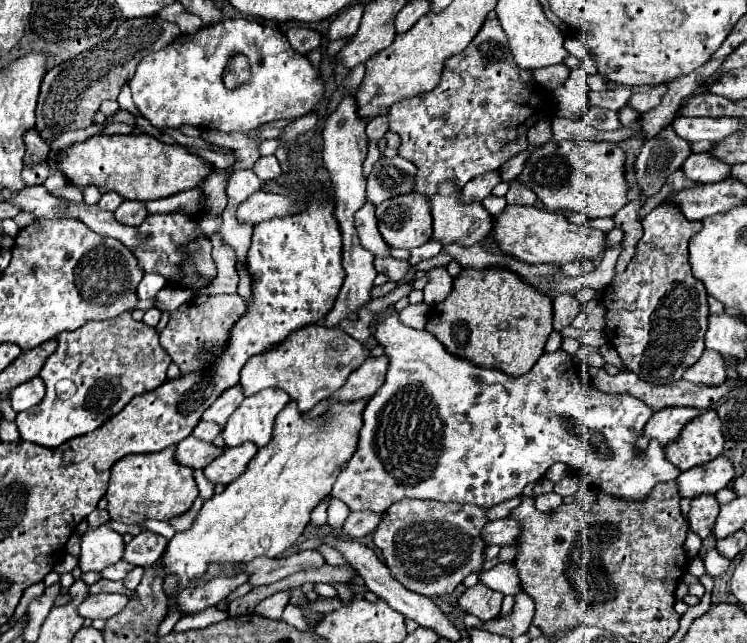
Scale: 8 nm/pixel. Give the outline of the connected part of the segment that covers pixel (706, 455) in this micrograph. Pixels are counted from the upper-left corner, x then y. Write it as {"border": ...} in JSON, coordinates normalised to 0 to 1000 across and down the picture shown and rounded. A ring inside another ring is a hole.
{"border":[[[948,636],[913,664],[910,677],[889,695],[889,708],[910,733],[921,733],[929,723],[942,723],[959,714],[967,695],[969,680],[964,652],[956,636]]]}

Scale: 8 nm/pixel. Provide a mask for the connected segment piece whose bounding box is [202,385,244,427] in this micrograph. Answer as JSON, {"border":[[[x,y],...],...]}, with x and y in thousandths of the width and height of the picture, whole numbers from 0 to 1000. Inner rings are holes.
{"border":[[[316,599],[316,602],[305,605],[300,617],[289,621],[289,627],[284,627],[284,630],[273,639],[270,652],[273,652],[273,655],[281,655],[281,658],[289,658],[289,661],[295,661],[295,664],[300,664],[303,655],[305,655],[305,649],[308,649],[308,645],[313,642],[313,636],[324,627],[324,621],[327,621],[324,602]]]}

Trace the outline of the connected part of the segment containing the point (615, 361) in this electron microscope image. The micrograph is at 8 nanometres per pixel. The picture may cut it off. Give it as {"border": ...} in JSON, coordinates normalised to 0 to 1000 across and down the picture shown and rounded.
{"border":[[[810,535],[803,541],[803,551],[811,566],[822,568],[833,579],[839,577],[835,568],[833,568],[833,560],[825,547],[826,546],[815,535]]]}

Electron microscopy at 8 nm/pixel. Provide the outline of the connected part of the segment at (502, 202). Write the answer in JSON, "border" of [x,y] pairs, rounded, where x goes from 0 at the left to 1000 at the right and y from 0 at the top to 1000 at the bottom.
{"border":[[[656,303],[653,309],[648,309],[651,313],[651,325],[656,328],[656,334],[664,334],[664,331],[669,331],[675,322],[677,322],[677,309],[675,306],[661,306],[661,303]]]}

